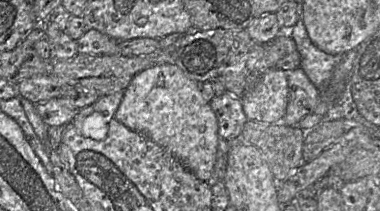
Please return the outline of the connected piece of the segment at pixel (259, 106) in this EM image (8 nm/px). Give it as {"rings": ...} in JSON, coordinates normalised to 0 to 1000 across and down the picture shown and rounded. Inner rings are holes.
{"rings":[[[721,322],[639,460],[639,521],[653,569],[726,588],[747,564],[761,479],[755,341]]]}

